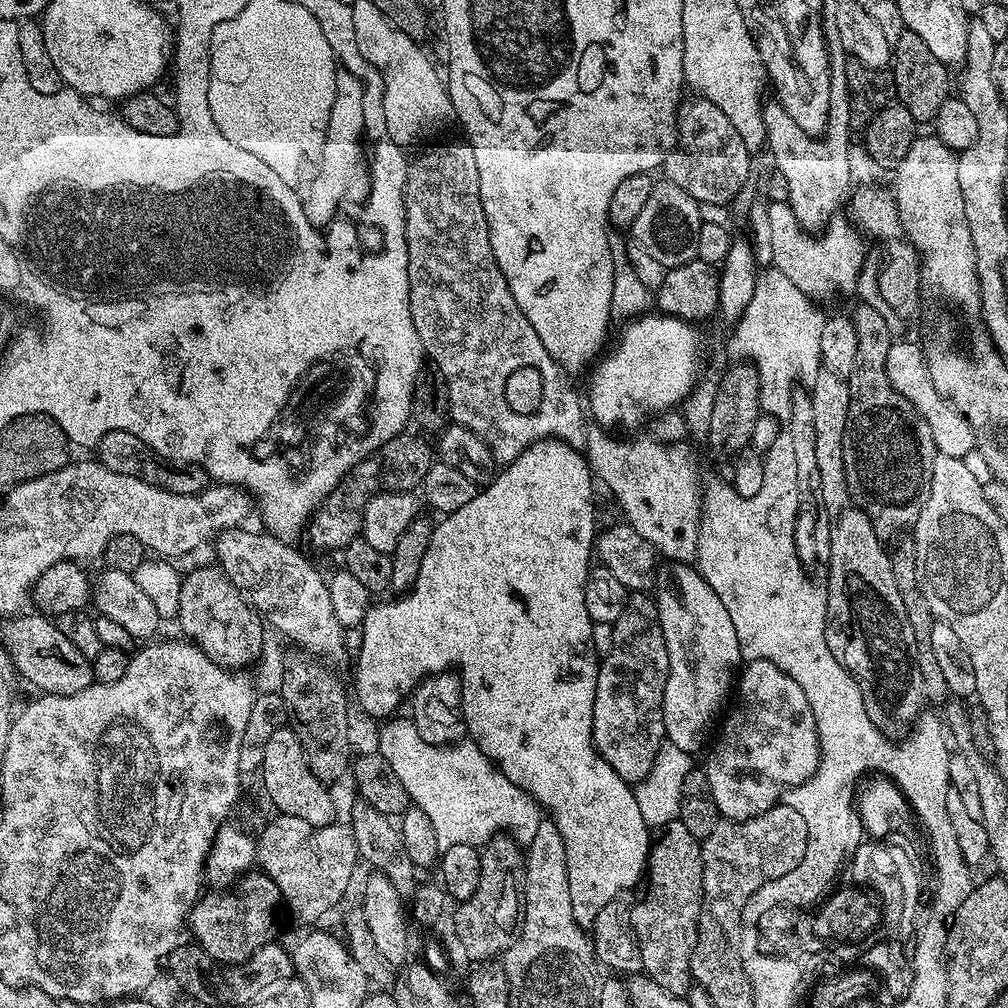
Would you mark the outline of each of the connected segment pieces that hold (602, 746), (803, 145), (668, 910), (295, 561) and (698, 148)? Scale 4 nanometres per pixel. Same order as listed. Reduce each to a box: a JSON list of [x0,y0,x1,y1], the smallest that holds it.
[[592,592,670,786],[764,30,853,234],[631,818,704,997],[214,526,348,666],[662,98,753,206]]

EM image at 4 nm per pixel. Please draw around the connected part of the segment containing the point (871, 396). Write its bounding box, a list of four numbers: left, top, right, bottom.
[842,302,938,538]

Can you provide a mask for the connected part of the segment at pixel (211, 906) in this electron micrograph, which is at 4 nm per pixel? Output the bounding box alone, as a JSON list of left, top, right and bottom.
[186,870,281,966]

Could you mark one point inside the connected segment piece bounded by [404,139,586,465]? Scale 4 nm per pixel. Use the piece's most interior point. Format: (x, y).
(501, 383)

